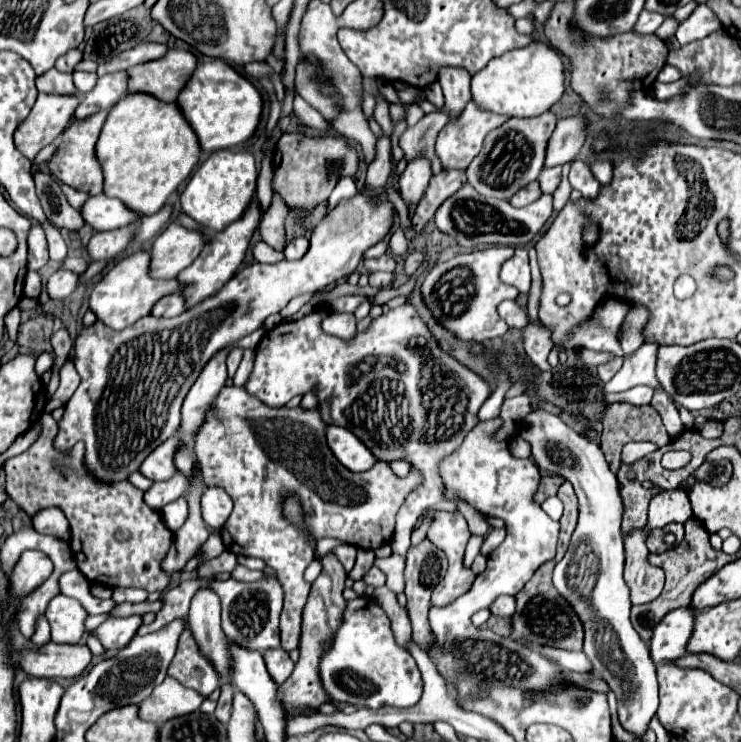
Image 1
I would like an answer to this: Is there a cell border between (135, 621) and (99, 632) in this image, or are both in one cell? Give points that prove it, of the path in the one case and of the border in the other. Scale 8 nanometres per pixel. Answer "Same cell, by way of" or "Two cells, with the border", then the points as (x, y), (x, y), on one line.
Same cell, by way of (117, 628)

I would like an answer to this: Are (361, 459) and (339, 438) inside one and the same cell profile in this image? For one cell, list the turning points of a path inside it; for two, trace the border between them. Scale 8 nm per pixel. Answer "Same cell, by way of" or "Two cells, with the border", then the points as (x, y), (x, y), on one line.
Same cell, by way of (353, 445)

